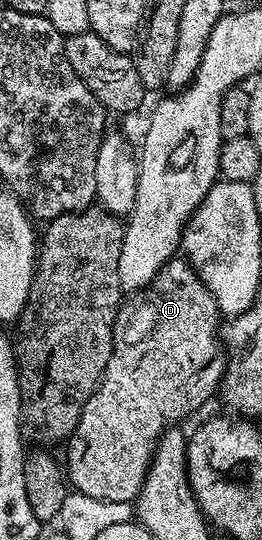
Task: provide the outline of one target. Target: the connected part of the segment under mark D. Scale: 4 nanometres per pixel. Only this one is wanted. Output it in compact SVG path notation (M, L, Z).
M174 257L168 259L168 261L163 265L163 269L159 271L153 280L147 284L146 287L141 288L139 291L134 291L132 294L128 296L122 302L121 306L117 308L117 316L115 317L115 325L113 326L113 352L111 353L111 361L107 361L107 369L103 373L103 377L101 378L101 383L95 389L95 393L86 401L83 405L83 413L79 417L79 425L75 425L75 429L73 430L73 434L69 436L67 440L67 448L69 447L69 452L66 453L64 462L67 464L67 479L68 482L71 484L72 490L79 494L86 494L87 497L93 498L101 498L103 501L109 502L127 502L132 504L134 500L136 500L137 494L141 491L141 486L143 485L143 481L147 477L147 473L149 472L149 463L153 460L153 450L157 448L157 440L161 438L162 435L165 434L167 428L170 425L176 424L173 423L176 421L180 415L185 415L188 413L189 410L197 411L200 409L201 406L204 405L205 402L208 401L212 395L216 396L218 394L220 385L221 385L221 378L225 375L225 360L227 358L227 352L223 346L223 340L219 334L221 328L223 326L223 316L221 310L217 308L217 302L215 301L215 297L209 290L207 289L207 285L203 285L203 281L199 277L199 273L195 273L195 269L189 264L189 260L184 257Z

